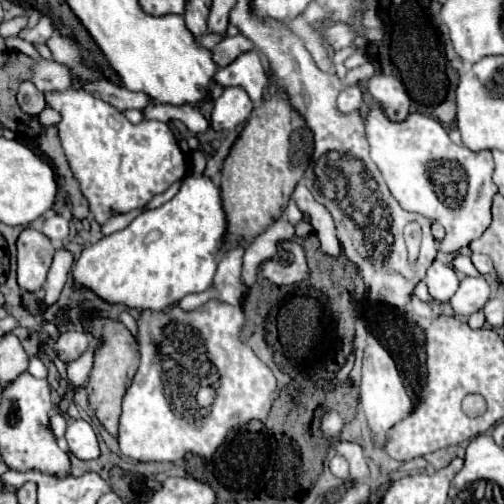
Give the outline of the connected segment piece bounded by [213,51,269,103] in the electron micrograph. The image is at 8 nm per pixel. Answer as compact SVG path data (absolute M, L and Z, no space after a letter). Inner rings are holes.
M247 51L245 55L239 55L231 65L219 69L213 81L223 87L243 87L255 103L265 99L269 87L269 75L257 51Z

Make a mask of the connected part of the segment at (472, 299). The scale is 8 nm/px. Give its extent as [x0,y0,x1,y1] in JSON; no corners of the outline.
[449,277,489,317]

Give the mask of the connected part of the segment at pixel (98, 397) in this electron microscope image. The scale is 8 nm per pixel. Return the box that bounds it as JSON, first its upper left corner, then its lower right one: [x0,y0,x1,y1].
[87,319,139,437]

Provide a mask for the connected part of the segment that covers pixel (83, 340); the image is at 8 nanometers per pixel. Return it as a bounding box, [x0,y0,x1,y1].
[55,331,90,363]

